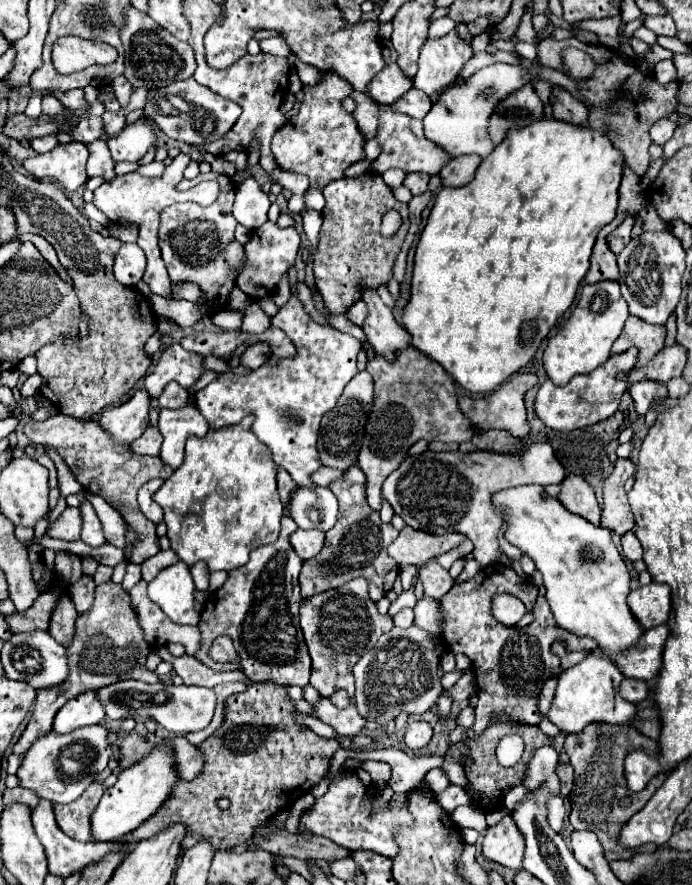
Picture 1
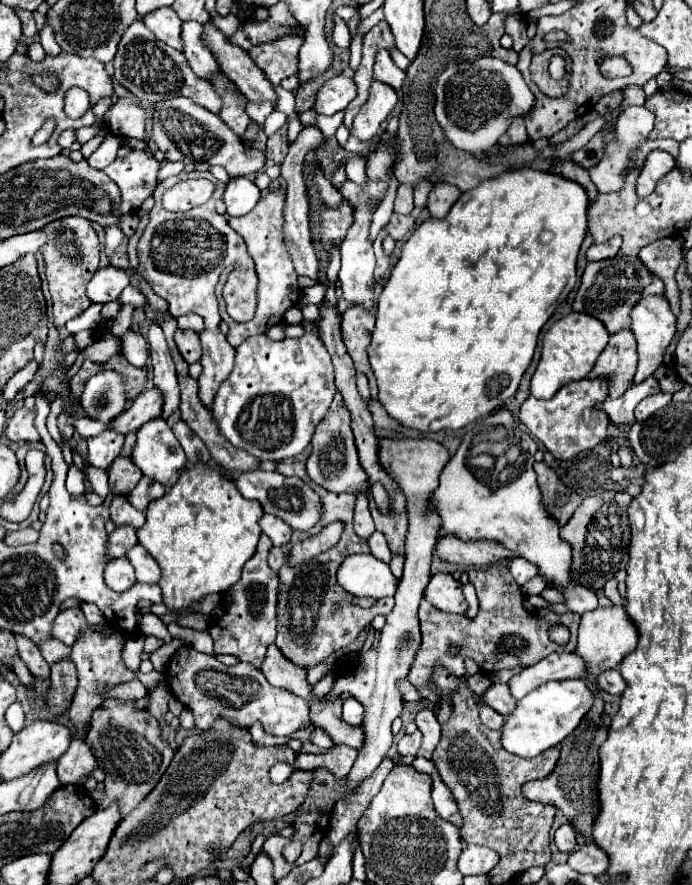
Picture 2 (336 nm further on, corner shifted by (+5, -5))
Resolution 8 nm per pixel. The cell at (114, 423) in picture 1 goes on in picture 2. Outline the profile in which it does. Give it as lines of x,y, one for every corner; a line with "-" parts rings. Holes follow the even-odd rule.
103,431
97,437
89,437
87,439
87,463
91,467
107,469
113,463
113,459
121,453
123,439
125,439
123,435
111,433
111,431

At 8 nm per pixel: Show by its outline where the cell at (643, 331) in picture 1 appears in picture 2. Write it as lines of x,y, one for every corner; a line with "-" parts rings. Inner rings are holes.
625,329
609,337
609,345
603,349
587,377
589,379
605,377
609,383
609,397
617,399
633,383
635,365
637,365
635,335
629,329

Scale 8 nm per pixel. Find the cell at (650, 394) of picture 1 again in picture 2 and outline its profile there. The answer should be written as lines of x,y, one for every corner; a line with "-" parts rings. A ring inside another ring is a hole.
657,393
657,395
651,395
651,397
643,399
643,401
637,405
637,409
635,409
635,421
647,419
651,413
659,411
659,409
665,407
669,401
671,401
671,393

